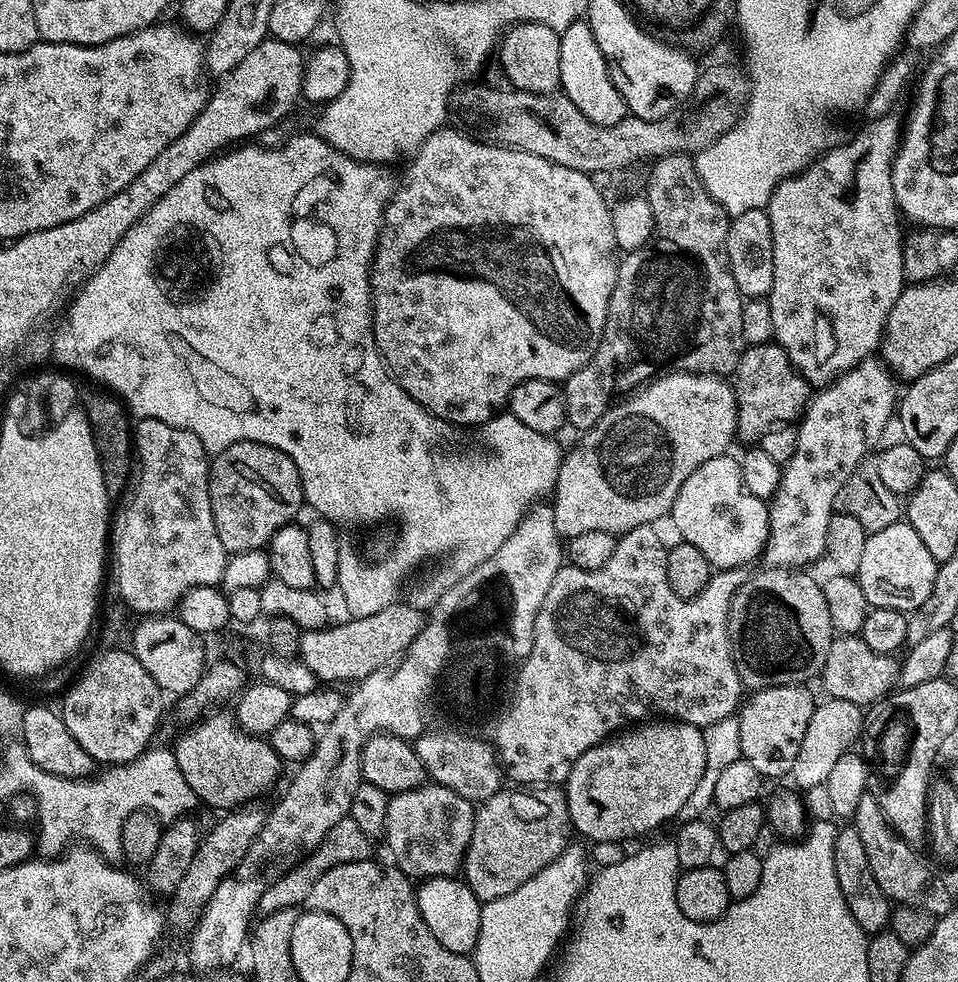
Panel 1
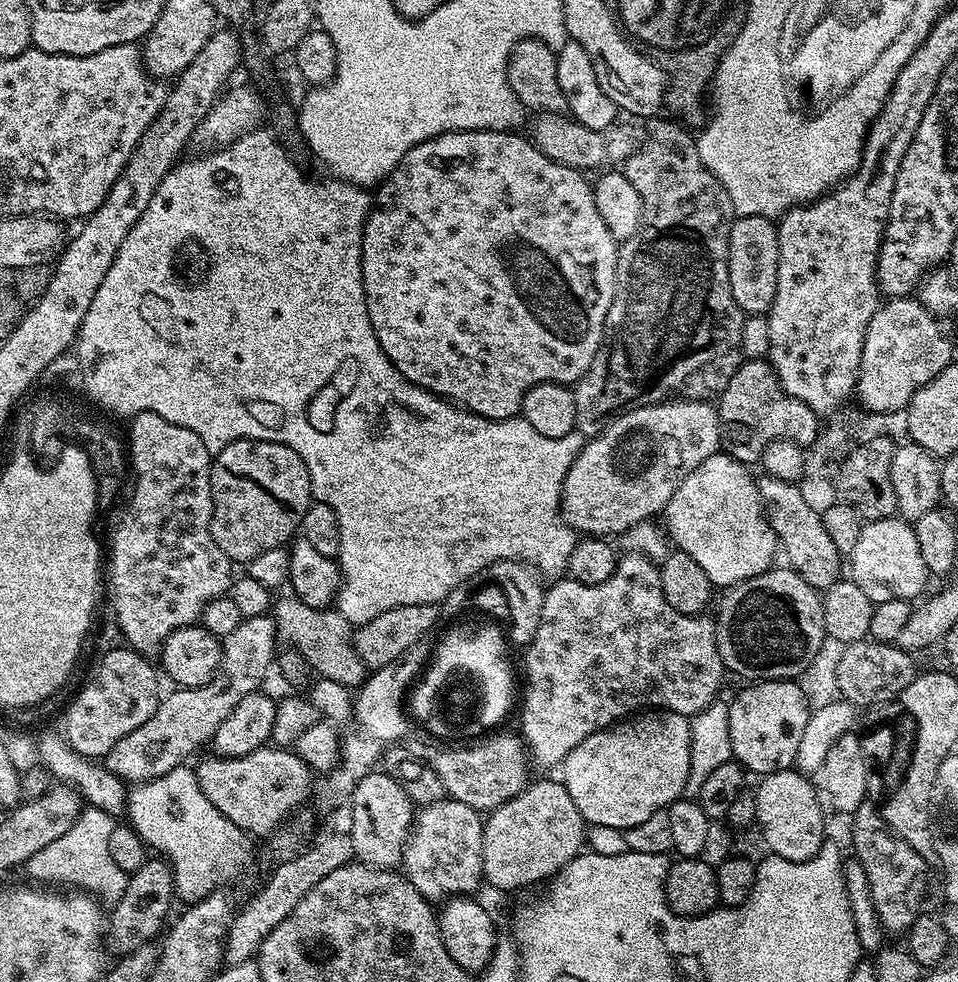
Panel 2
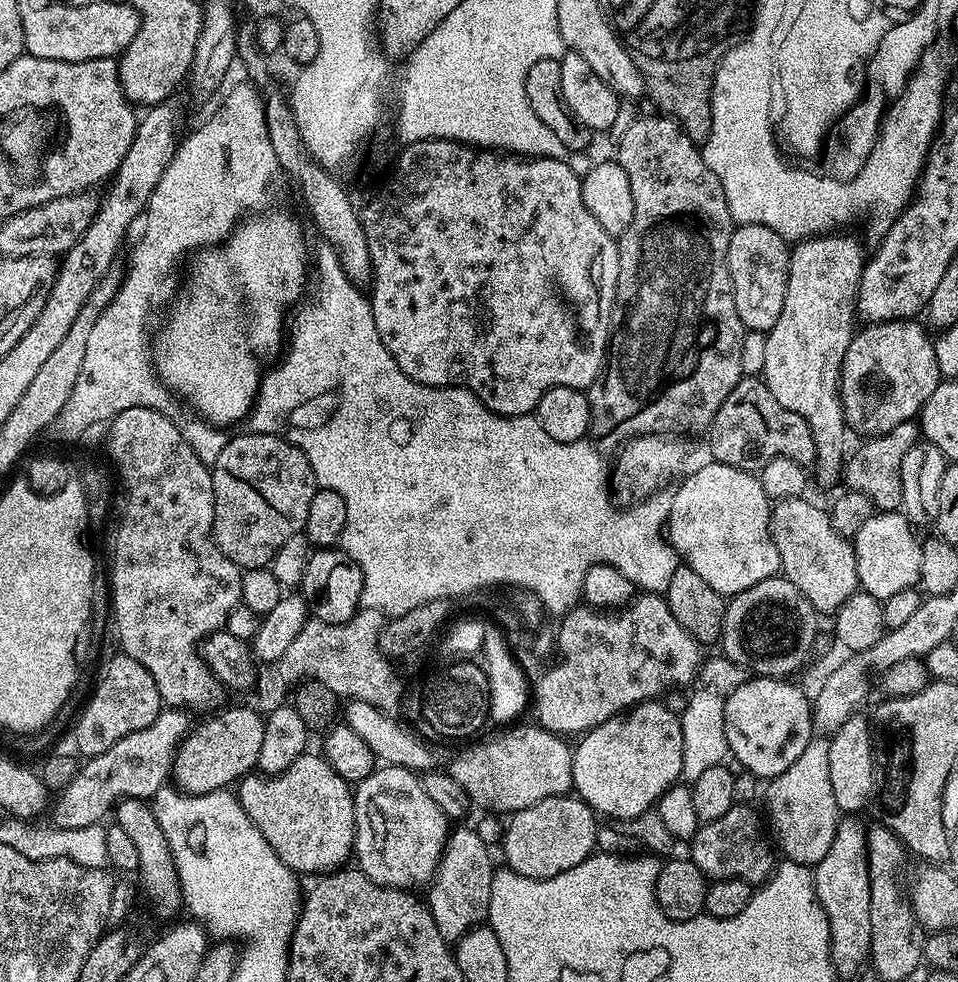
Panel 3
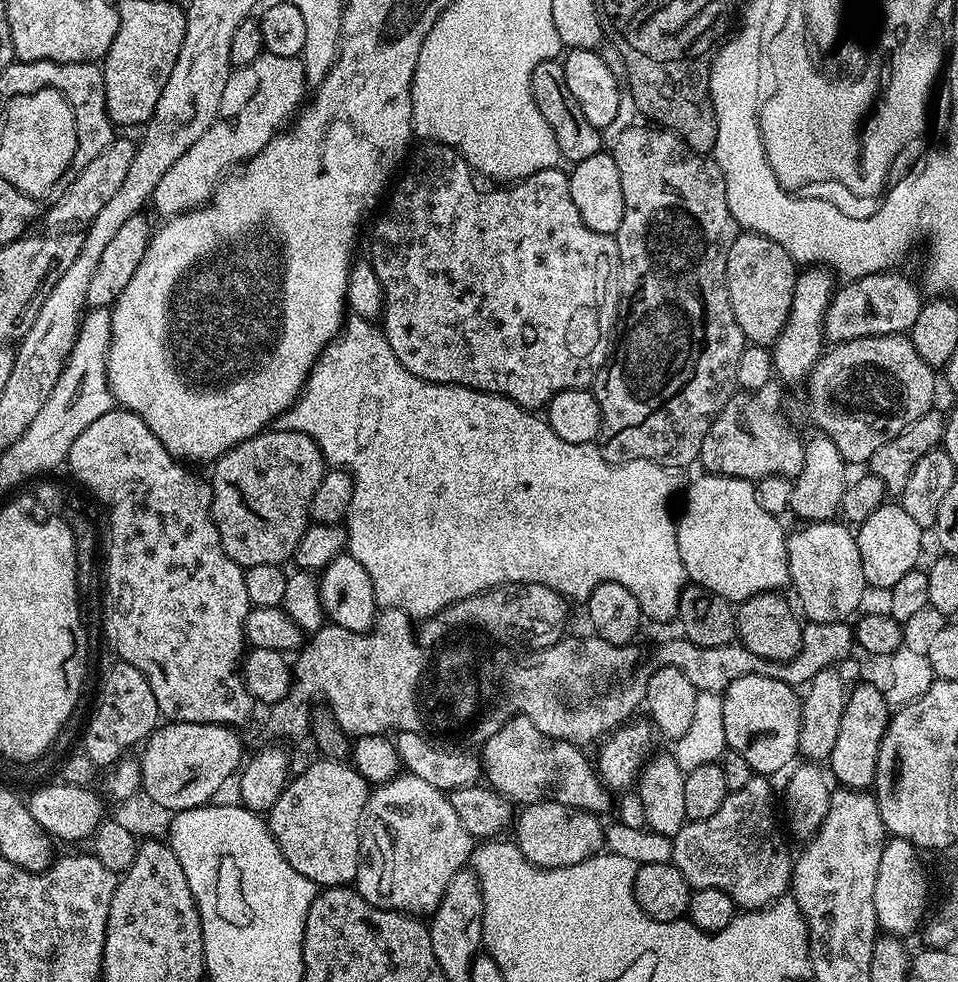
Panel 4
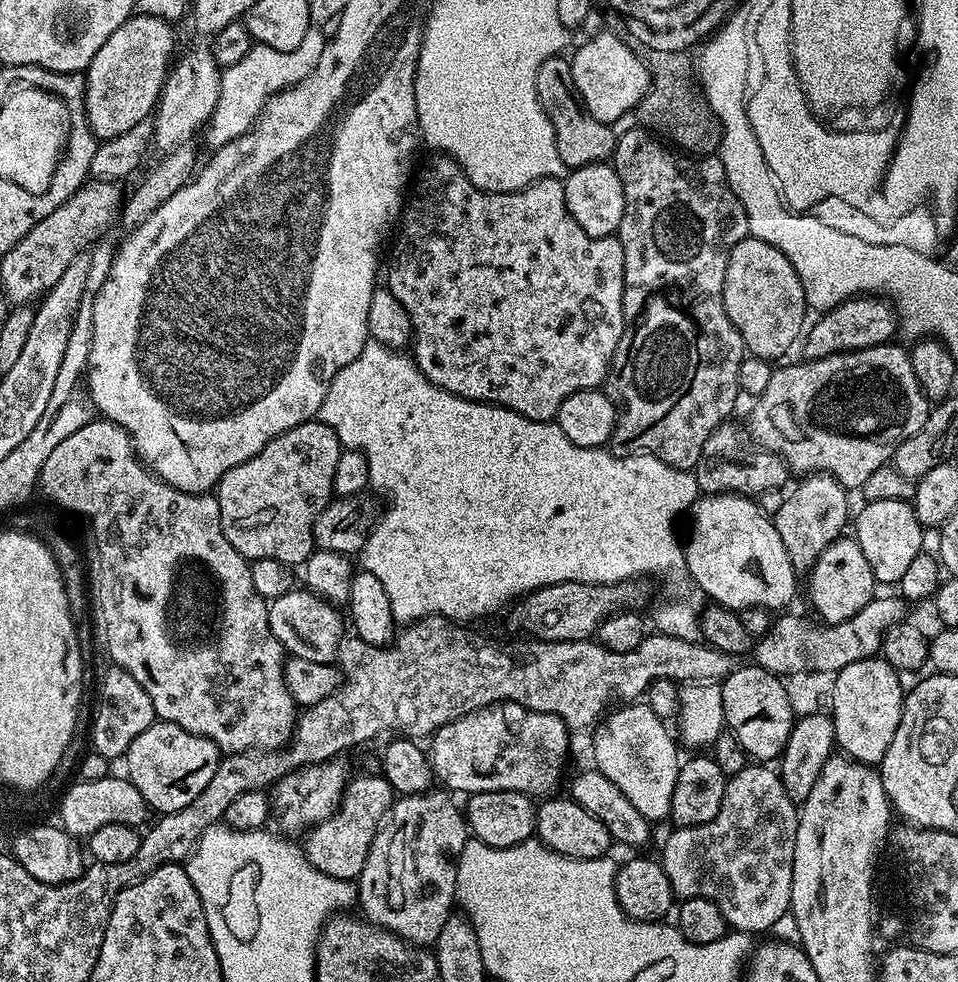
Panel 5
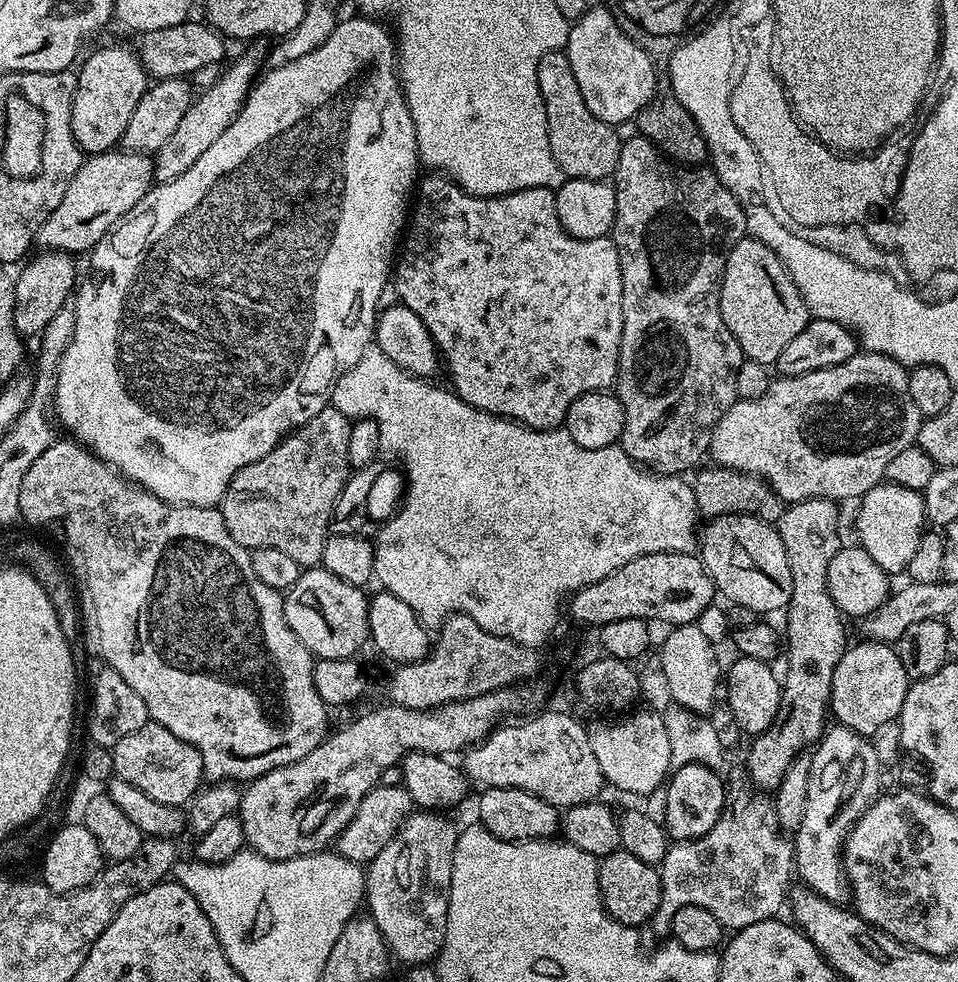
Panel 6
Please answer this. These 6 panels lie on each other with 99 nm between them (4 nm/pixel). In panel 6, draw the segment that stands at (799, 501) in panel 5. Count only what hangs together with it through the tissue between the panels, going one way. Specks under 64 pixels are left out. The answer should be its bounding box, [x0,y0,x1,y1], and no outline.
[748,500,846,790]

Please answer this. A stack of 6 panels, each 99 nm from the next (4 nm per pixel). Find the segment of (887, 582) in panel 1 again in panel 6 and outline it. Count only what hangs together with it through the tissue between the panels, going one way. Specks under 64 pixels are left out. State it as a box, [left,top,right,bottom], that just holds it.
[856,482,926,574]

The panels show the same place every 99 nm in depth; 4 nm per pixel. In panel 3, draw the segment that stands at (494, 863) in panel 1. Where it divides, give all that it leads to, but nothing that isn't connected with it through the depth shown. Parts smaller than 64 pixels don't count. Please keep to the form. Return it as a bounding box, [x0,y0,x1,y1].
[504,794,597,880]

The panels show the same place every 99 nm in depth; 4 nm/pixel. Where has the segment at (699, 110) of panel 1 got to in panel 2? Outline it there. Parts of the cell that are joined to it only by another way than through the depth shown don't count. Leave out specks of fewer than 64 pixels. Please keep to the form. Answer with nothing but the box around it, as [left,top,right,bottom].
[531,113,642,172]

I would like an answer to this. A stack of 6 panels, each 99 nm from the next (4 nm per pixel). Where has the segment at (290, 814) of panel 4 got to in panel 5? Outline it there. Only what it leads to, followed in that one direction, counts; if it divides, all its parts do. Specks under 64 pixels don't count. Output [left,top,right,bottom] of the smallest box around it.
[303,774,394,881]

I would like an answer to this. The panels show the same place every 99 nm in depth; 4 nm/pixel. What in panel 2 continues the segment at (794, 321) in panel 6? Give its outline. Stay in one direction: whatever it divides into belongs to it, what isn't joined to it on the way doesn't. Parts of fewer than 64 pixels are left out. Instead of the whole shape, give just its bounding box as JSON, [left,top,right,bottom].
[728,216,778,314]

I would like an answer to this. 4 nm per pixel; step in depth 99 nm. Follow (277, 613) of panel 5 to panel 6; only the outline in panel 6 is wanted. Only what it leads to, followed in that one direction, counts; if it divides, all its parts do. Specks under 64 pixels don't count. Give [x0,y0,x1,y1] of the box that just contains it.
[283,566,369,660]

